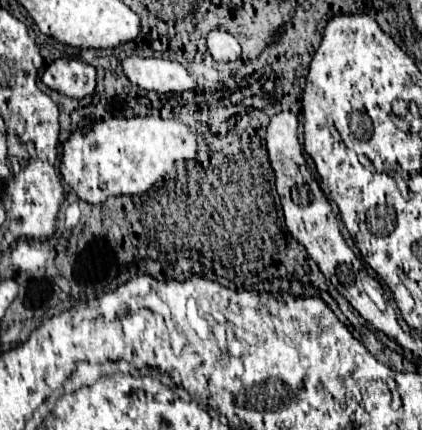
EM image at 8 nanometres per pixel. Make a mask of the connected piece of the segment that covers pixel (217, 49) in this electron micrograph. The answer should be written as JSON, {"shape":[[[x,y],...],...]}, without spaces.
{"shape":[[[213,32],[207,38],[209,52],[215,60],[237,60],[241,56],[239,52],[239,42],[229,34],[229,32]]]}

